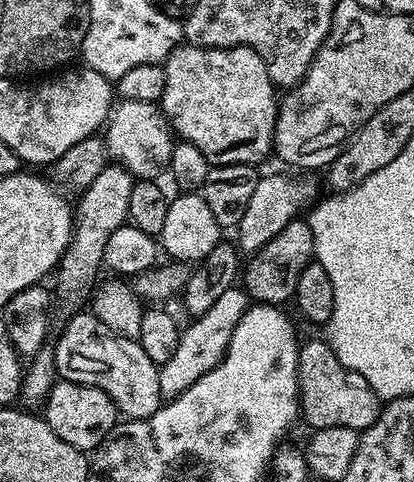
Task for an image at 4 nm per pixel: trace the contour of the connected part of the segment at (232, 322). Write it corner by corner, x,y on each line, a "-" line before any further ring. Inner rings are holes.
235,286
224,290
220,299
202,316
191,319
190,325
181,329
181,336
176,350
166,364
158,369
160,374
160,394
163,401
169,402
179,396
188,386
195,384
208,370
212,370
224,358
228,342
232,342
232,332
240,322
248,307
248,296
241,287

